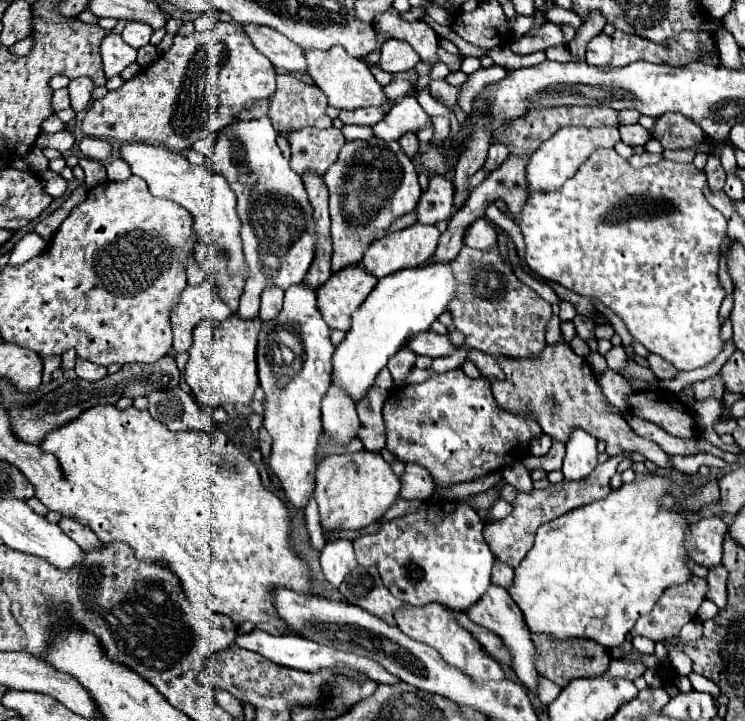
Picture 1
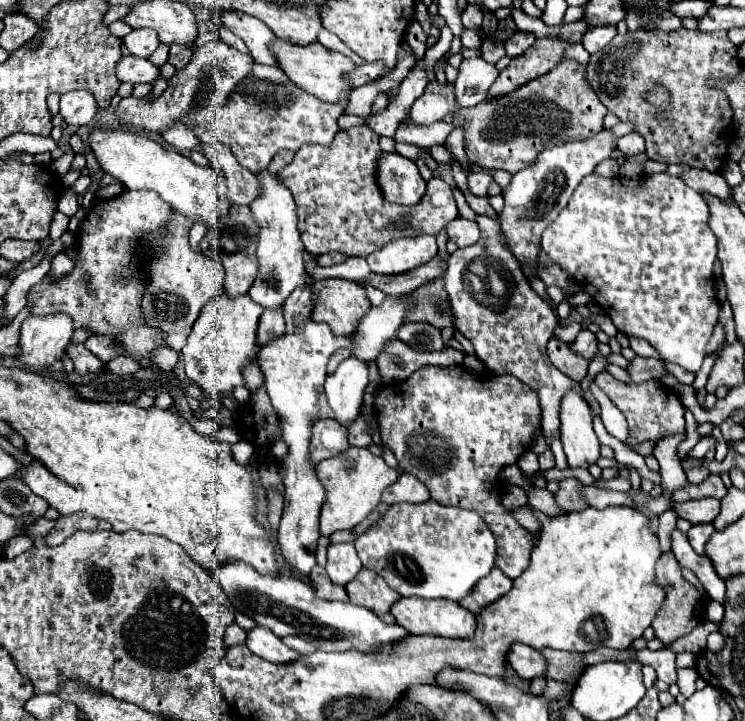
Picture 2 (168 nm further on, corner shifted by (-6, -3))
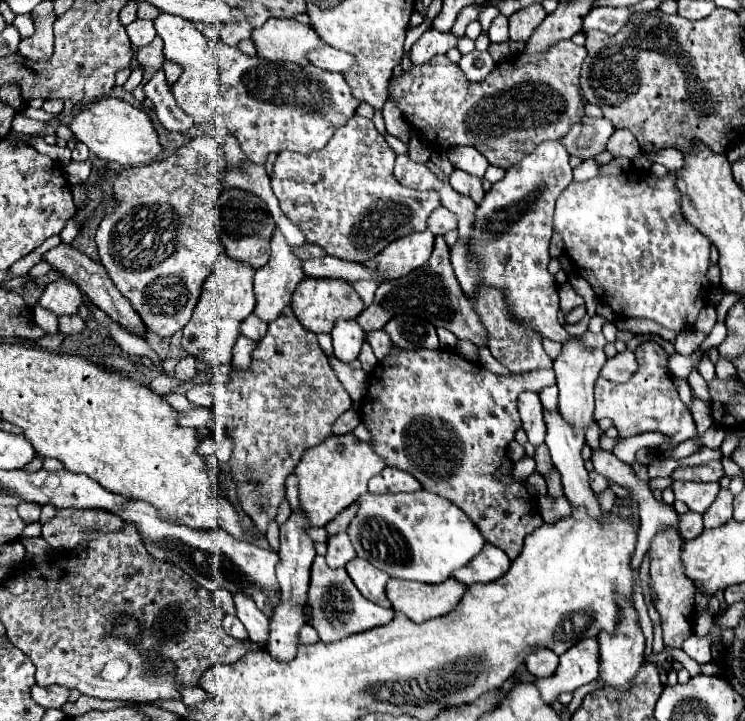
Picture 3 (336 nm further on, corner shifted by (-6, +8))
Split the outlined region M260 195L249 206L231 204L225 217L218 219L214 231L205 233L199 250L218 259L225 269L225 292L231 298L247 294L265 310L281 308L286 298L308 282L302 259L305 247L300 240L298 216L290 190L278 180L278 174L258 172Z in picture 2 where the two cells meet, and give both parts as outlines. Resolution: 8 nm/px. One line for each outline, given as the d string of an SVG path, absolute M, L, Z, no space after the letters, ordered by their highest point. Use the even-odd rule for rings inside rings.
M263 170L258 172L257 177L261 182L260 195L249 206L259 224L259 241L255 252L259 271L247 295L265 310L276 310L283 306L296 288L303 288L308 282L302 259L305 247L300 240L296 205L290 190L280 183L278 174Z
M231 204L225 217L218 219L218 226L214 231L205 233L199 243L199 250L213 259L218 259L225 269L225 292L231 298L235 295L247 294L255 281L259 265L255 252L259 241L259 224L252 214L250 206Z

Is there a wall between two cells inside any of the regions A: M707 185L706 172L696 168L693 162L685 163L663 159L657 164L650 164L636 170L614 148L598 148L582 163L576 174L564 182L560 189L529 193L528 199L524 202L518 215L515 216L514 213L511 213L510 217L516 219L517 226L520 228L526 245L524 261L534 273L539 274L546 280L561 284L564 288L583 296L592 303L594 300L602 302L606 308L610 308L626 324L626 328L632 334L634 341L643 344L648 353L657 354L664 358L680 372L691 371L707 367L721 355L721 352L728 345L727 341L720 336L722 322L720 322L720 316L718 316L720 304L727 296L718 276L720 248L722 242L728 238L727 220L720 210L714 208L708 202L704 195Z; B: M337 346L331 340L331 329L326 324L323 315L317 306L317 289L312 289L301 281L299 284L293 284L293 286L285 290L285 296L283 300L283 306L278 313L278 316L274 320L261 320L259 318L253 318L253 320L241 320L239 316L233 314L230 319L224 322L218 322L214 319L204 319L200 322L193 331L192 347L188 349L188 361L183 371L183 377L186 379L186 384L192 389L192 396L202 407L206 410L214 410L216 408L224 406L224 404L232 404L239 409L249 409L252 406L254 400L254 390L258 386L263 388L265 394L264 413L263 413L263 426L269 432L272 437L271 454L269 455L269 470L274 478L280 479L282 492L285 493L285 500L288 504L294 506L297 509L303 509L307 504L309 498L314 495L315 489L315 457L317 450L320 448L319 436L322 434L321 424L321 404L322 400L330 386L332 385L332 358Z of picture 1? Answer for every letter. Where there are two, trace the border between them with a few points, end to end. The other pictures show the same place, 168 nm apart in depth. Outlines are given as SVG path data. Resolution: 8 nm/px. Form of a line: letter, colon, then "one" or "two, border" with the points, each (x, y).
A: one
B: two, border (261, 320), (255, 352), (257, 377), (260, 385)

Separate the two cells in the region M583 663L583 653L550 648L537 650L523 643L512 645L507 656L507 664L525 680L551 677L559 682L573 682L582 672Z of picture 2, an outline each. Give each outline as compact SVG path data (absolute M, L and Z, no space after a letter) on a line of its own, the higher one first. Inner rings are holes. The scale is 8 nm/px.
M523 643L512 645L508 652L507 664L521 679L547 678L547 661L543 659L541 650L523 645Z
M542 648L541 652L543 659L547 661L547 677L551 677L551 679L559 682L573 682L582 672L583 653L559 651L550 648Z

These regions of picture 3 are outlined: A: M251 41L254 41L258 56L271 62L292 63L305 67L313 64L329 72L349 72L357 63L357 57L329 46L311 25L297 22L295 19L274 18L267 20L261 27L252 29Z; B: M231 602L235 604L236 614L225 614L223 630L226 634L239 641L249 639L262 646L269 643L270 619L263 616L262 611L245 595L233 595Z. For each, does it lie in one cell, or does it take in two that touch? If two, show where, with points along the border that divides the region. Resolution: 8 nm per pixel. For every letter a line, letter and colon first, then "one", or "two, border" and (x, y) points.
A: two, border (328, 45), (317, 47), (308, 53), (308, 59), (312, 63)
B: two, border (234, 615), (244, 626), (249, 638)

